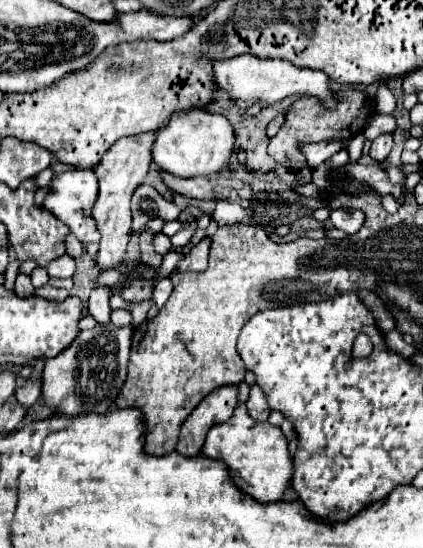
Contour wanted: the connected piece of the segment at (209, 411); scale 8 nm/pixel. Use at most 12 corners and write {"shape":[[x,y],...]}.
{"shape":[[238,386],[210,392],[184,420],[176,450],[196,456],[210,426],[230,420]]}

